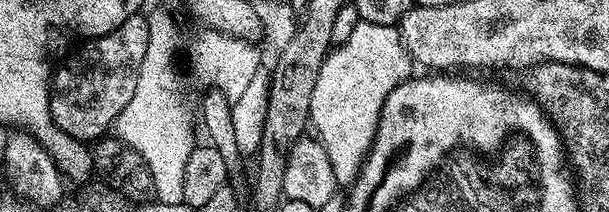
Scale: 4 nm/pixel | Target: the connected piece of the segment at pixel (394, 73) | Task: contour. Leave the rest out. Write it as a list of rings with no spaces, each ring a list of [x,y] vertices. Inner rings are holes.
[[[361,21],[346,37],[346,41],[333,46],[328,52],[322,65],[322,73],[318,73],[318,85],[314,85],[314,97],[312,98],[311,126],[316,126],[318,141],[326,149],[330,159],[330,169],[333,180],[337,184],[351,184],[360,172],[360,167],[368,158],[368,150],[378,129],[380,114],[384,108],[386,97],[413,74],[414,60],[408,54],[404,43],[400,40],[400,32],[396,27],[386,25],[374,25]]]

